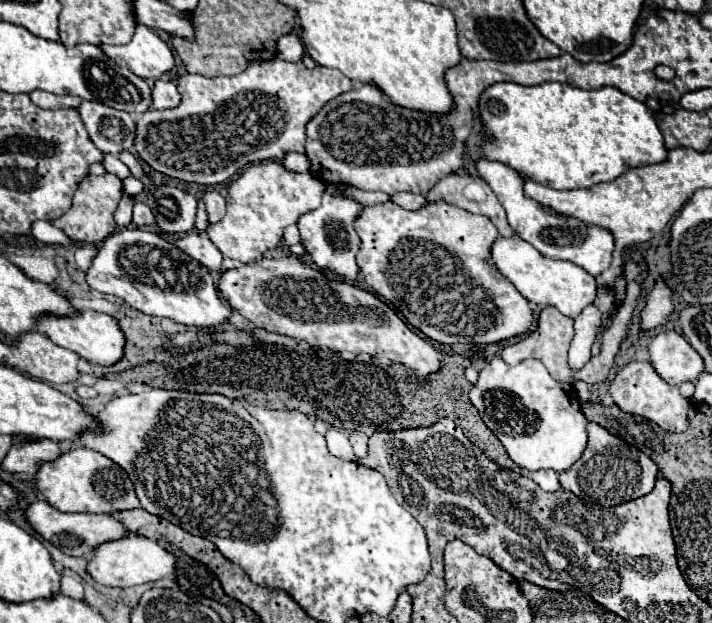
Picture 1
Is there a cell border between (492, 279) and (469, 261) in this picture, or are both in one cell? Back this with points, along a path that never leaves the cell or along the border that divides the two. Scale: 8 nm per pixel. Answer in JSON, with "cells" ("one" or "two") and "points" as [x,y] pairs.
{"cells":"one","points":[[481,272]]}

